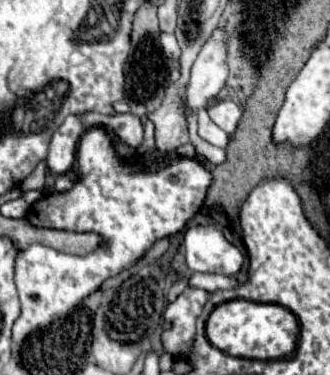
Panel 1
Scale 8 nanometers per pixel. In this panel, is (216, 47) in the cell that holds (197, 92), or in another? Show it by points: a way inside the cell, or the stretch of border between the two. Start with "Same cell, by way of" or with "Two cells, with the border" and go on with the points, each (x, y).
Same cell, by way of (210, 67)

